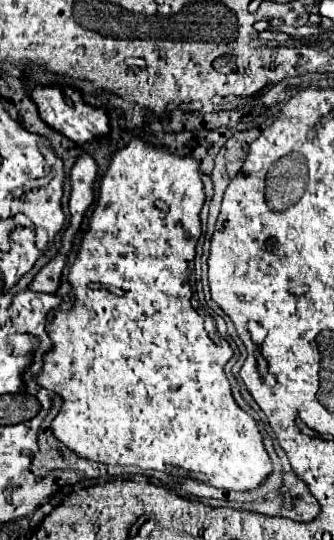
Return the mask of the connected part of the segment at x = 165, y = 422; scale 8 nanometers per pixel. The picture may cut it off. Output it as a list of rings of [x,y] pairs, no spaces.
[[[131,138],[131,142],[117,150],[111,156],[109,168],[101,178],[99,184],[99,200],[97,206],[89,218],[89,230],[81,238],[81,248],[77,252],[77,258],[73,266],[69,268],[67,280],[75,294],[75,306],[67,312],[55,312],[53,320],[47,324],[47,334],[51,338],[51,350],[43,354],[43,370],[35,378],[35,382],[41,388],[53,390],[61,398],[61,408],[57,418],[53,420],[51,428],[59,442],[63,442],[67,448],[71,448],[77,456],[103,462],[103,464],[121,464],[121,466],[139,466],[139,468],[153,468],[153,470],[165,470],[165,466],[183,468],[191,474],[203,474],[203,482],[221,490],[237,490],[237,492],[249,492],[259,488],[267,476],[273,472],[271,458],[265,450],[263,436],[257,428],[257,422],[243,412],[233,394],[229,380],[223,372],[223,366],[231,360],[233,348],[227,340],[223,340],[217,332],[209,332],[205,328],[203,310],[197,302],[195,290],[191,288],[191,274],[195,268],[195,244],[201,236],[201,222],[199,212],[205,202],[203,184],[199,178],[199,164],[191,156],[177,156],[171,154],[163,146],[153,146],[141,138]]]

